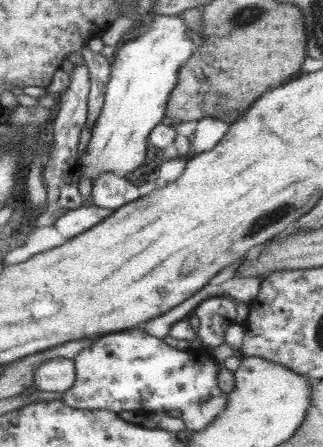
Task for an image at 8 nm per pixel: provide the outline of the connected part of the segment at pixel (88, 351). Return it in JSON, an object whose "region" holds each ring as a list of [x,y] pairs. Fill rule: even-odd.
{"region":[[[141,325],[128,330],[104,334],[98,339],[82,346],[82,350],[73,359],[75,380],[70,389],[62,392],[62,403],[72,409],[104,409],[118,414],[120,411],[167,412],[170,409],[180,411],[180,419],[188,430],[203,430],[218,413],[224,410],[228,397],[216,385],[218,363],[204,349],[176,350],[142,330]]]}

